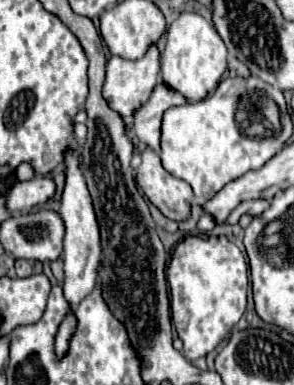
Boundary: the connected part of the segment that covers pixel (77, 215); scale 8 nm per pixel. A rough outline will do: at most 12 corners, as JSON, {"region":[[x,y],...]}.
{"region":[[75,148],[63,152],[63,292],[71,314],[55,348],[63,356],[73,310],[98,283],[101,232]]}

